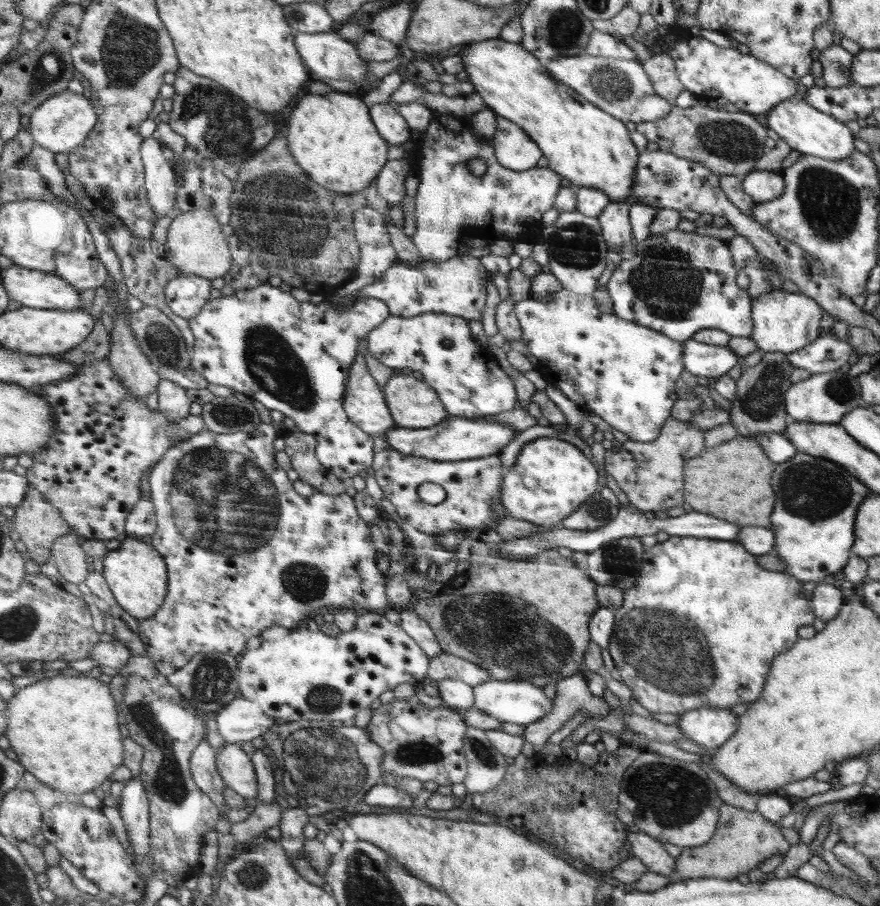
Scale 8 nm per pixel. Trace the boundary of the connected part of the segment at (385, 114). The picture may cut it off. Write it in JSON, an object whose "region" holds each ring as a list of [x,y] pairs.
{"region":[[[390,101],[373,104],[370,106],[370,112],[377,131],[387,144],[402,146],[412,141],[412,129],[408,121],[390,105]]]}

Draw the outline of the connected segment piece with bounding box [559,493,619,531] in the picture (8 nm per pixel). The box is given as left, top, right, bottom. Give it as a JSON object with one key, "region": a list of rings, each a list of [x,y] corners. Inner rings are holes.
{"region":[[[600,493],[594,494],[585,504],[576,508],[573,514],[560,522],[559,526],[573,531],[593,531],[606,526],[619,512],[619,508],[604,499]]]}

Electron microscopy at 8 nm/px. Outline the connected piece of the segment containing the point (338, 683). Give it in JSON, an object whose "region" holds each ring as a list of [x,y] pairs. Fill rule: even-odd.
{"region":[[[360,611],[352,630],[349,632],[342,632],[341,634],[338,634],[338,636],[327,636],[320,631],[312,632],[309,628],[306,628],[306,626],[300,626],[297,629],[283,629],[280,627],[282,626],[278,626],[278,628],[270,628],[270,632],[262,632],[262,643],[260,644],[260,647],[243,654],[243,656],[240,657],[239,662],[241,671],[239,684],[243,697],[258,704],[262,708],[262,711],[272,715],[272,717],[277,719],[280,723],[290,721],[296,722],[302,719],[309,720],[313,724],[323,721],[331,722],[333,720],[342,720],[342,722],[346,722],[346,720],[354,718],[356,712],[358,712],[360,708],[370,706],[370,704],[372,704],[380,694],[384,694],[386,690],[392,691],[394,688],[405,683],[418,686],[418,684],[422,685],[424,681],[427,681],[426,676],[428,675],[431,659],[422,651],[422,648],[419,648],[418,644],[410,638],[404,630],[402,630],[400,626],[392,624],[392,622],[389,622],[386,619],[384,614],[376,611]]]}

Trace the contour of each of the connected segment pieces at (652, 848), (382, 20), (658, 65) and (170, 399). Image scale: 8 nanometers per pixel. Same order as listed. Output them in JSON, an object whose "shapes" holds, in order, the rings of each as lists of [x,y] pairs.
{"shapes":[[[[628,832],[626,834],[627,846],[632,856],[640,859],[648,871],[669,877],[674,872],[676,858],[668,854],[662,843],[642,832]]],[[[398,4],[394,8],[388,8],[374,16],[370,31],[379,35],[380,38],[390,40],[392,44],[398,45],[406,39],[406,32],[409,30],[410,20],[413,13],[406,4]]],[[[666,52],[653,55],[651,58],[642,62],[644,72],[648,75],[650,83],[654,86],[654,91],[658,95],[666,97],[670,103],[685,89],[677,73],[674,59]]],[[[163,378],[158,393],[159,409],[168,415],[169,420],[179,422],[192,415],[190,408],[193,400],[184,385]]]]}

